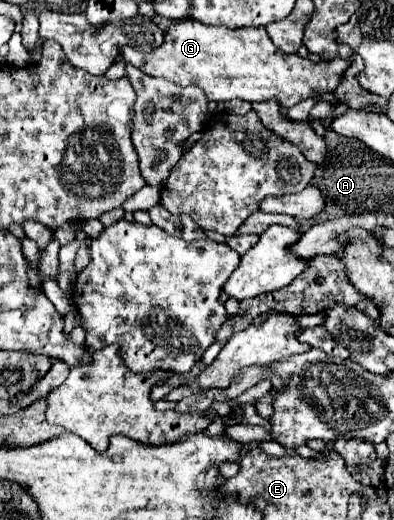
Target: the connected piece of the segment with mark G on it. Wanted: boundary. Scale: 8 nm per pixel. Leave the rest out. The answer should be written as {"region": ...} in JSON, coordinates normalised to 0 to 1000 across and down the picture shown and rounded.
{"region":[[[462,37],[431,48],[416,83],[381,102],[350,102],[335,90],[310,90],[310,110],[381,148],[416,148],[462,167],[492,163],[523,179],[528,194],[675,194],[706,190],[736,210],[766,190],[848,175],[863,144],[883,133],[883,117],[843,113],[792,121],[761,106],[706,102],[670,52],[538,52],[497,37]]]}

